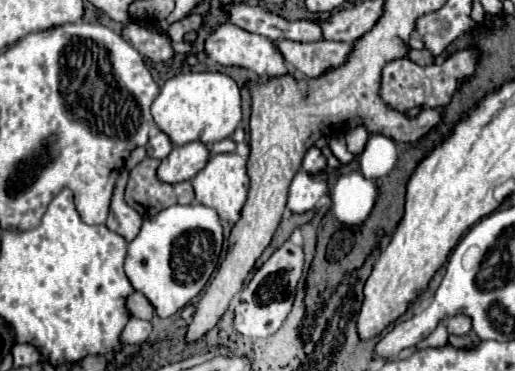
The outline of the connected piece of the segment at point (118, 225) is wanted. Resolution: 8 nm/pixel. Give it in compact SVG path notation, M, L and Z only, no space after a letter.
M122 170L118 180L116 180L116 186L114 186L114 192L112 192L112 202L110 202L110 214L108 214L108 220L106 220L106 226L124 236L126 242L134 240L134 236L138 234L138 228L142 226L142 216L138 216L138 212L134 212L134 208L130 208L126 202L124 202L124 186L126 186L126 180L128 180L128 170Z

